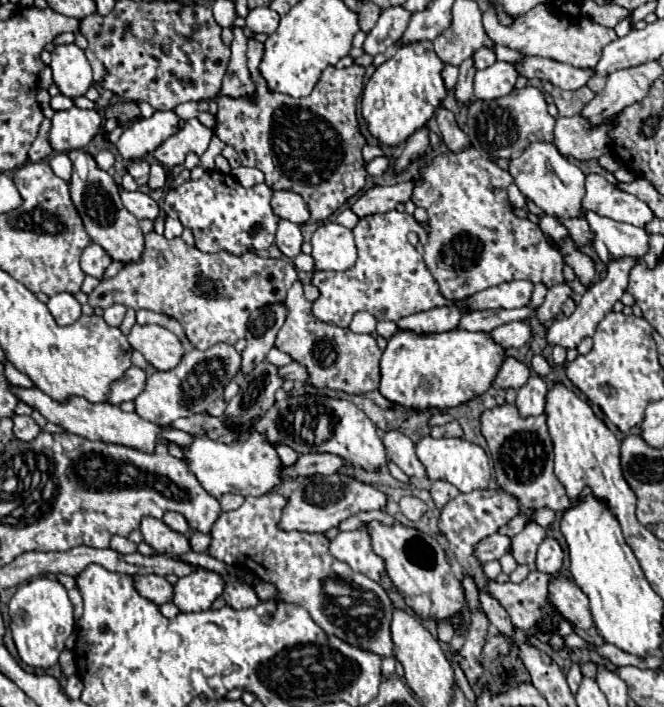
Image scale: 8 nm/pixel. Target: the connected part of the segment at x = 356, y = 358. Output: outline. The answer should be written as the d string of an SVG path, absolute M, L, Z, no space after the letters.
M294 282L286 296L288 316L284 326L276 336L276 348L286 352L294 362L306 368L308 380L306 384L314 388L330 388L348 394L366 394L376 390L380 384L380 356L382 350L376 346L374 336L370 334L354 334L348 328L338 328L332 324L324 324L316 320L310 312L312 302L304 298L302 284Z

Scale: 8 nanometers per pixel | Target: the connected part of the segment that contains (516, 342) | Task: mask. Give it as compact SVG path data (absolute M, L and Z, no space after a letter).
M510 322L510 324L502 324L502 326L494 328L490 332L490 336L504 350L506 348L522 348L530 340L532 330L530 330L528 322Z

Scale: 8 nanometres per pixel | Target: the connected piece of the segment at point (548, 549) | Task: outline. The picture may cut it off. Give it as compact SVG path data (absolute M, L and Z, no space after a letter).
M546 538L540 546L538 546L538 554L536 554L536 570L538 572L546 572L546 574L558 574L560 566L562 566L562 548L554 538Z

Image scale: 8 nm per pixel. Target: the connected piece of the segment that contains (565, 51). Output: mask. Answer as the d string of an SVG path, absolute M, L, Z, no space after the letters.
M538 4L538 8L532 8L524 16L516 18L514 24L510 26L498 24L498 18L494 16L494 12L486 10L484 28L488 36L500 46L508 46L516 52L522 52L524 56L542 56L542 58L552 58L556 62L566 62L576 68L594 68L600 60L602 48L616 38L616 32L612 28L600 26L592 18L586 18L586 16L562 18L552 14L546 4Z

